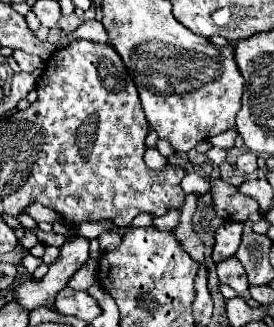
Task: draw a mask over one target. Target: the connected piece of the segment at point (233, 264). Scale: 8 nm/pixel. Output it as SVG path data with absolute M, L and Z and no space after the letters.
M227 258L227 260L219 262L217 264L217 276L219 276L221 284L231 286L237 294L249 290L247 274L245 274L245 270L237 258Z

